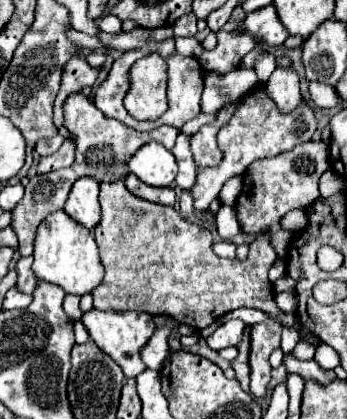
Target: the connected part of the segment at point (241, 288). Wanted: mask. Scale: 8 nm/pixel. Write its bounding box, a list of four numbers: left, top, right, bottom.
[94,183,322,345]

